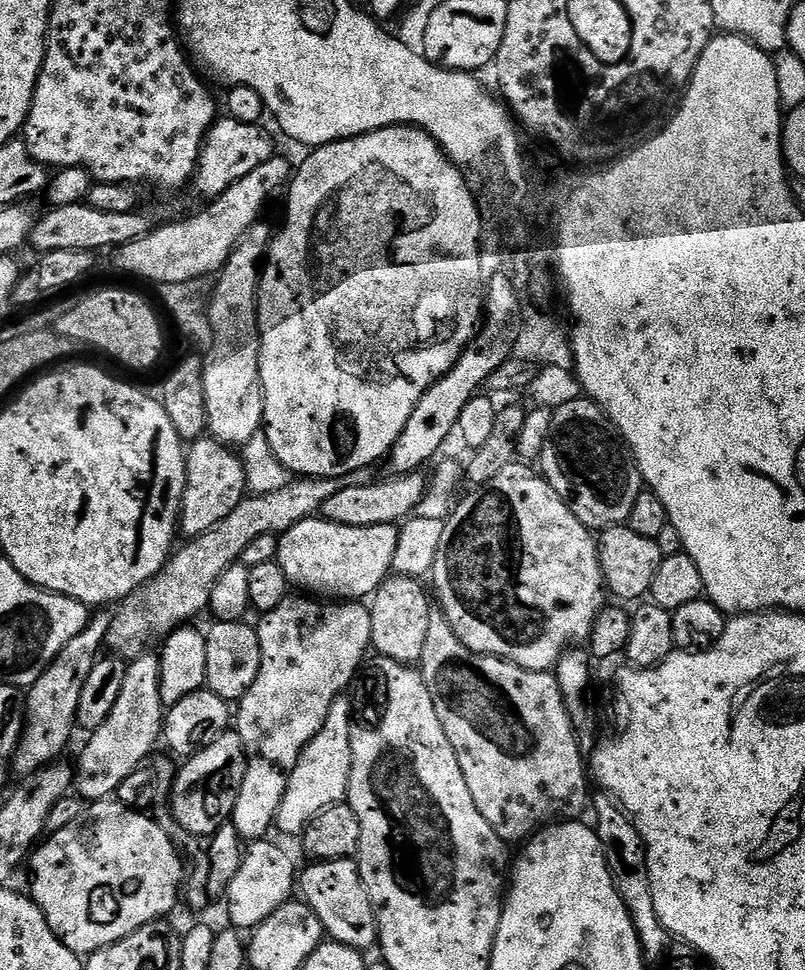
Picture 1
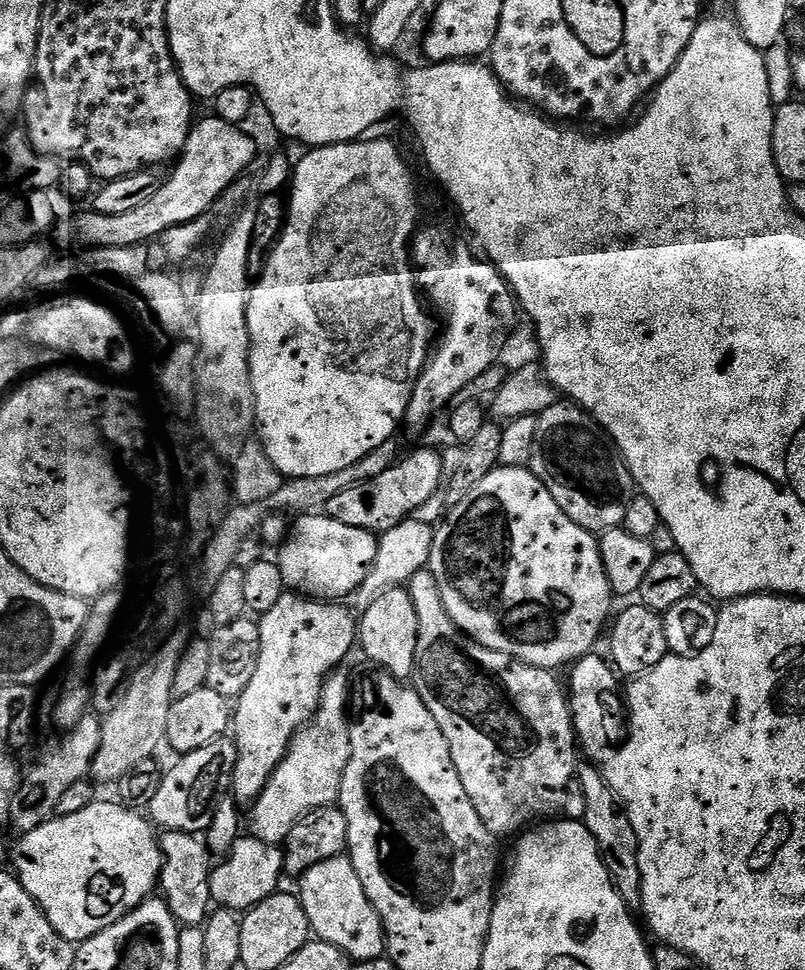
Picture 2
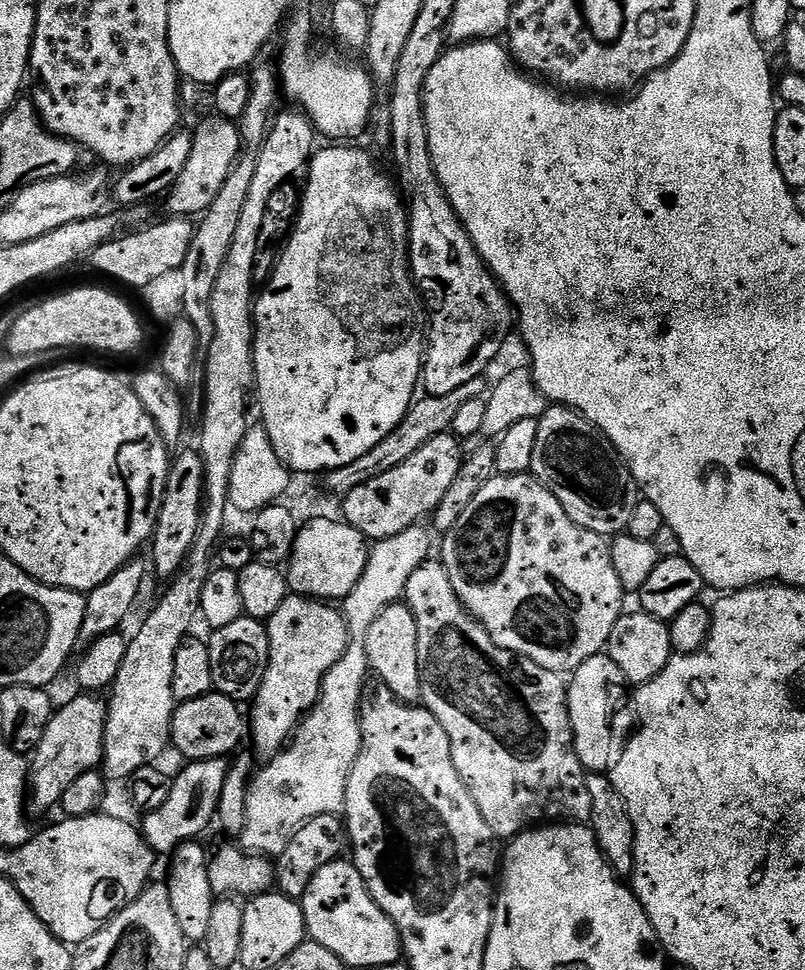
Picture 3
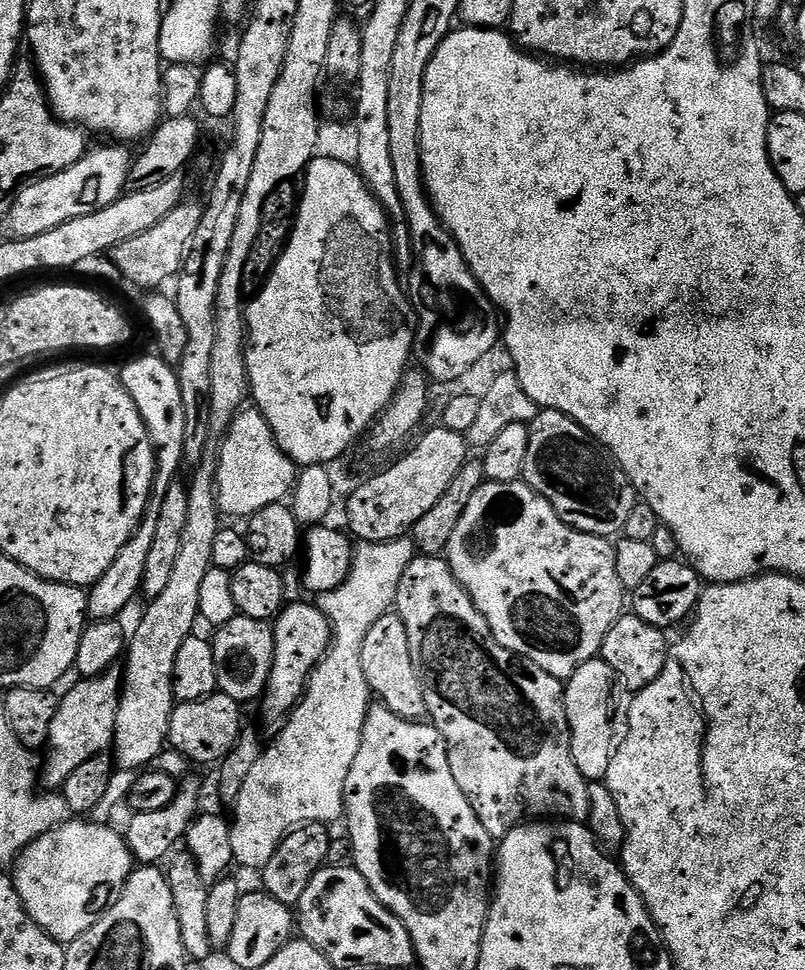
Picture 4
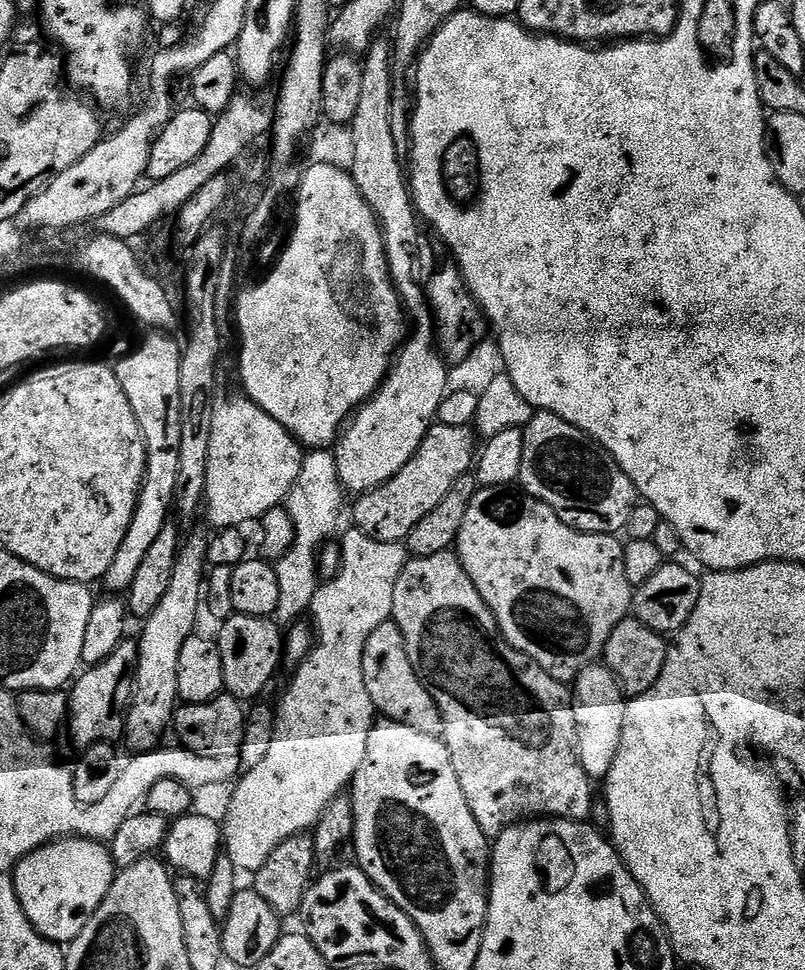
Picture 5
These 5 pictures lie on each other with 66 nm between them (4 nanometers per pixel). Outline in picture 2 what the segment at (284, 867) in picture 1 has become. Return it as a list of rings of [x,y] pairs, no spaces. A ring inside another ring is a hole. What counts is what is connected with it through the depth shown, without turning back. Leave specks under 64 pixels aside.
[[[251,834],[241,835],[232,851],[213,867],[210,882],[213,901],[237,914],[243,914],[266,898],[276,895],[281,887],[280,876],[284,875],[284,853],[277,845],[262,842]]]

